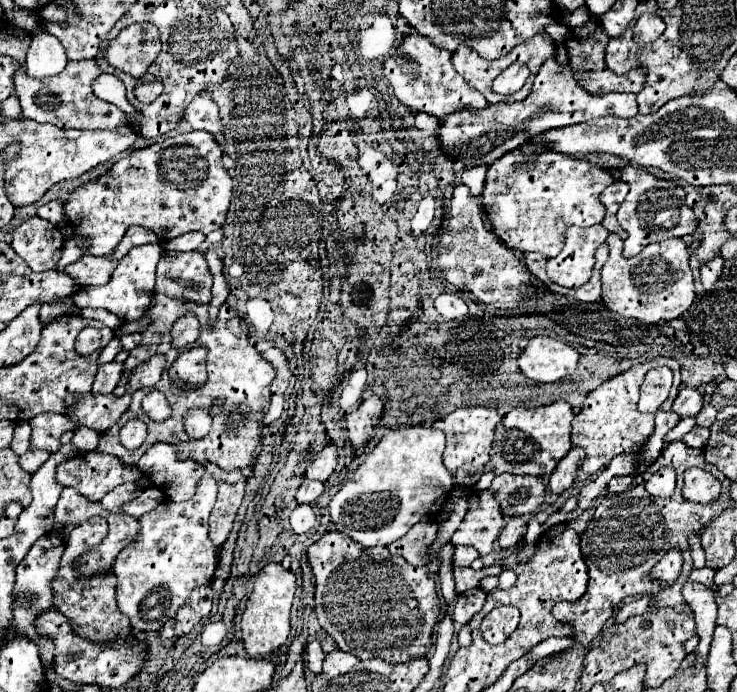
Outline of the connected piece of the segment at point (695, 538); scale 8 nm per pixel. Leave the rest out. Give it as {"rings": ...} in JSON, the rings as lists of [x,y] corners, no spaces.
{"rings":[[[692,533],[692,537],[688,537],[688,541],[692,541],[692,549],[690,549],[690,555],[694,559],[694,567],[704,567],[704,549],[700,545],[700,535],[698,533]]]}

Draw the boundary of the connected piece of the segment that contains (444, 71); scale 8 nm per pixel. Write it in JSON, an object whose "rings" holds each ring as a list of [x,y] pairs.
{"rings":[[[410,33],[400,43],[396,55],[388,57],[384,63],[384,75],[390,79],[394,87],[394,95],[402,101],[402,105],[410,107],[412,111],[422,111],[444,119],[446,115],[460,111],[460,109],[484,109],[488,105],[486,97],[472,89],[462,75],[458,75],[452,67],[452,55],[444,49],[434,47],[426,37],[418,33]]]}

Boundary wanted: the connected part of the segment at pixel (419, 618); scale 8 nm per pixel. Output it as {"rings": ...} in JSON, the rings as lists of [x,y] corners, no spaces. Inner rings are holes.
{"rings":[[[456,487],[456,505],[448,521],[438,523],[436,541],[428,551],[428,565],[412,567],[402,557],[390,555],[386,547],[362,547],[338,531],[324,533],[308,547],[308,563],[316,577],[316,615],[322,629],[342,651],[358,659],[380,657],[388,663],[404,663],[430,651],[432,629],[438,623],[440,599],[436,595],[436,573],[440,549],[450,541],[468,511],[468,491]]]}

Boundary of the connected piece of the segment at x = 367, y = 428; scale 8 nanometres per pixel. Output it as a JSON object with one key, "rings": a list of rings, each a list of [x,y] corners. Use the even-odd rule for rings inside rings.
{"rings":[[[370,397],[370,399],[362,401],[358,411],[348,415],[346,423],[348,423],[348,433],[350,433],[350,441],[352,441],[354,449],[366,445],[374,437],[374,429],[382,415],[382,407],[384,407],[382,399]]]}

